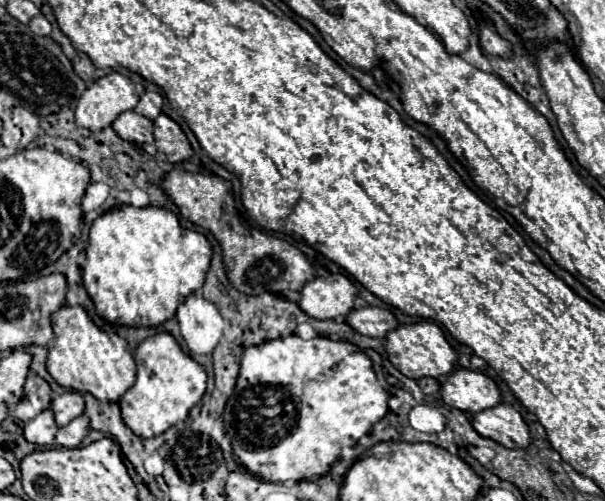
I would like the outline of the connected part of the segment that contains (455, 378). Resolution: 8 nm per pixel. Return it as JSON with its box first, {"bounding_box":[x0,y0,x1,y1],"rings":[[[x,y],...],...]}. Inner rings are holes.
{"bounding_box":[442,367,502,415],"rings":[[[458,367],[448,377],[448,381],[442,383],[442,399],[450,407],[456,407],[468,415],[476,415],[502,403],[502,391],[494,383],[494,379]]]}

